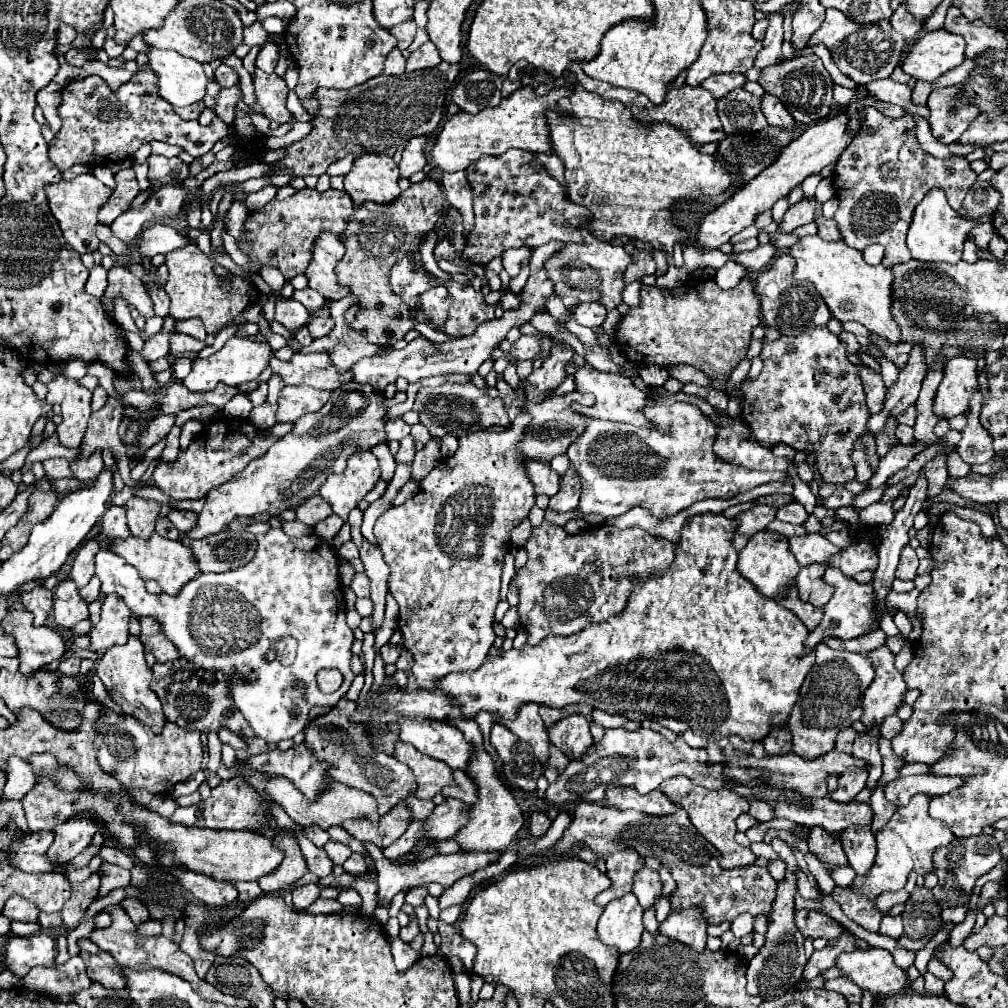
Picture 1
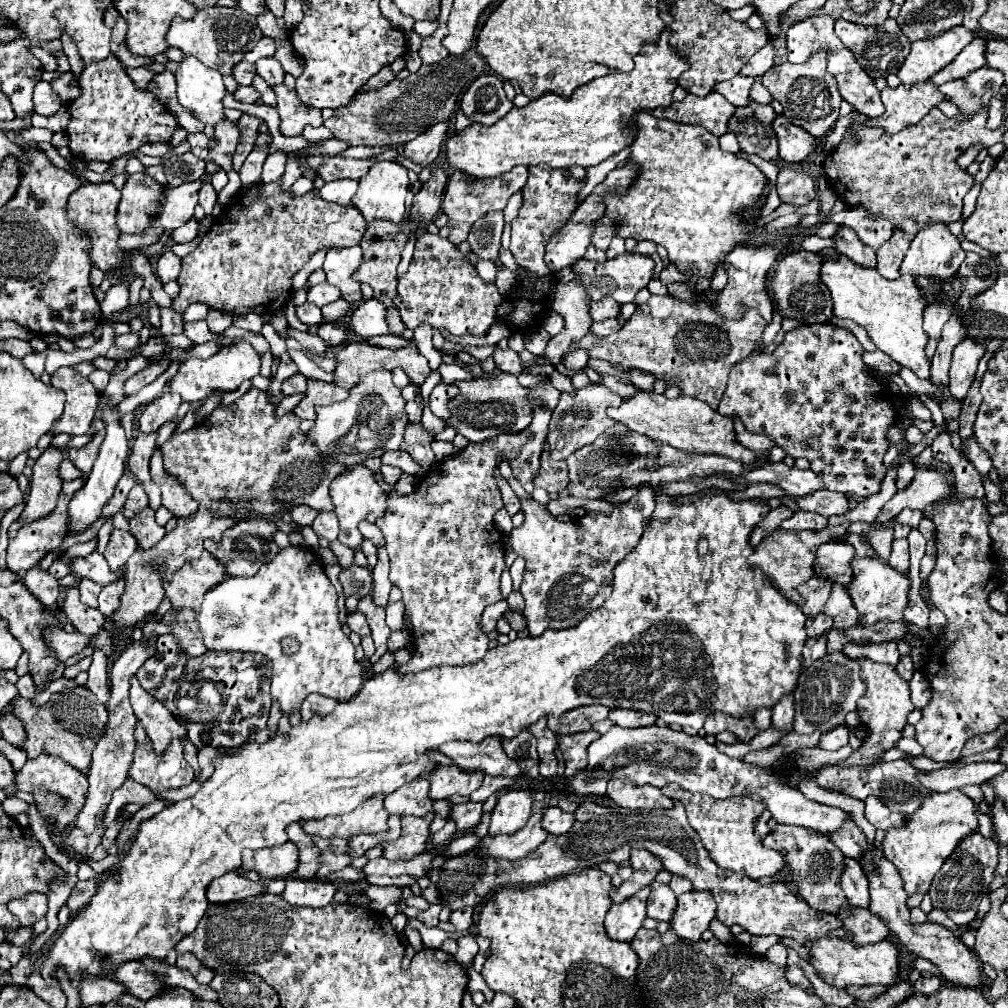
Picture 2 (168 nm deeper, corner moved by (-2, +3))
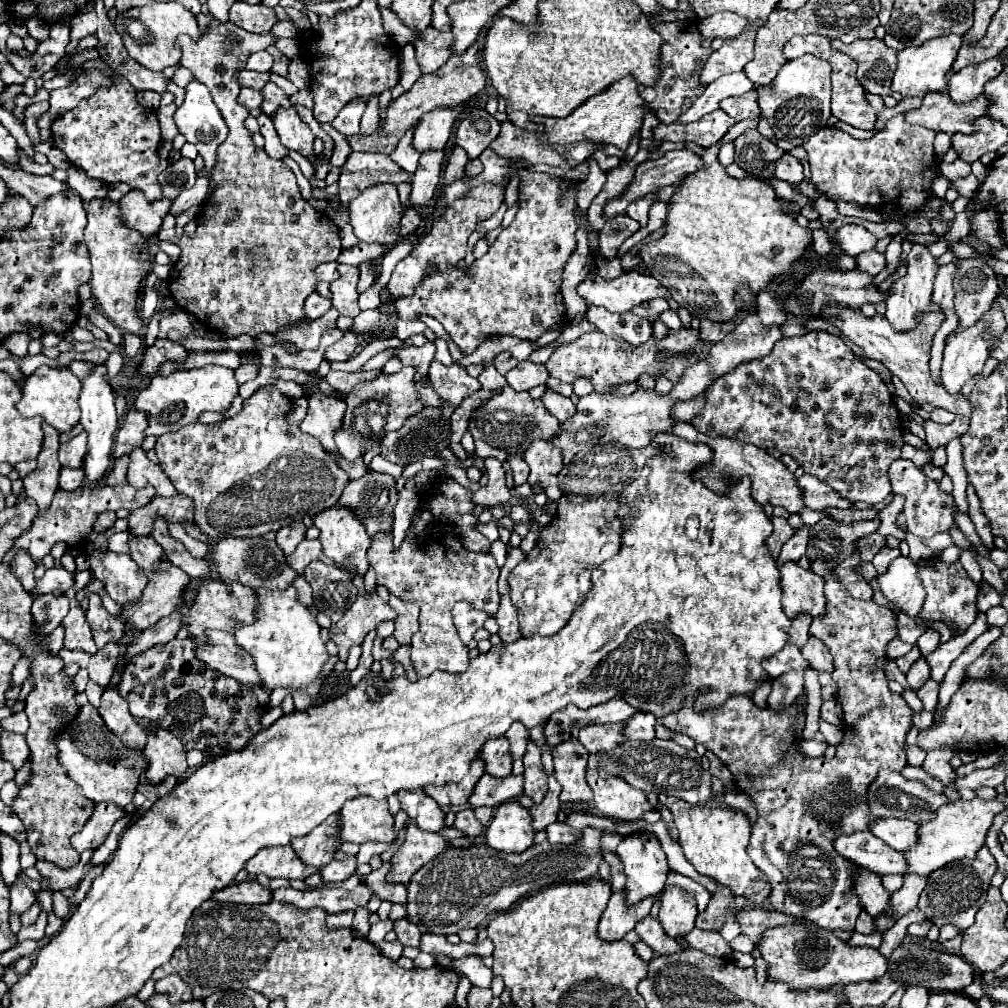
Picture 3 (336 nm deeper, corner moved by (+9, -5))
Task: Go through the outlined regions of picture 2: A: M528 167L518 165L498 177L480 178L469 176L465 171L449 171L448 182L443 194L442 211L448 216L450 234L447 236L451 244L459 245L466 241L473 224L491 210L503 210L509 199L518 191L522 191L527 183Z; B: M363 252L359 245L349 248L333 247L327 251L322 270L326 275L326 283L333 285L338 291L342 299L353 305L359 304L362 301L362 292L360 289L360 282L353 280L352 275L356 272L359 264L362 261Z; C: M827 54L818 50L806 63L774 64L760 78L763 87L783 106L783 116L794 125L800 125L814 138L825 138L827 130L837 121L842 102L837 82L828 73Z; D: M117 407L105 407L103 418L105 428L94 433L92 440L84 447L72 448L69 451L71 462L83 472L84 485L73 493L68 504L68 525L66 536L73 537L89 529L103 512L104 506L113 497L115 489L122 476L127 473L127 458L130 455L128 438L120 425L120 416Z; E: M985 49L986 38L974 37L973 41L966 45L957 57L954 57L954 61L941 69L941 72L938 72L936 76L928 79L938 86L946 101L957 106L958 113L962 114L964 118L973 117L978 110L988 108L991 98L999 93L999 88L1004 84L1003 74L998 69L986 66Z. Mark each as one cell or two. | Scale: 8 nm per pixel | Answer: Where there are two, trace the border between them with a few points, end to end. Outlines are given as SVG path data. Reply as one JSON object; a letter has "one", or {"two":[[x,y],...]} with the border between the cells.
{"A":"one","B":"one","C":"one","D":{"two":[[104,429],[104,438],[100,443],[97,456],[85,477]]},"E":{"two":[[985,66],[983,65],[973,70],[964,77],[949,80],[938,86]]}}

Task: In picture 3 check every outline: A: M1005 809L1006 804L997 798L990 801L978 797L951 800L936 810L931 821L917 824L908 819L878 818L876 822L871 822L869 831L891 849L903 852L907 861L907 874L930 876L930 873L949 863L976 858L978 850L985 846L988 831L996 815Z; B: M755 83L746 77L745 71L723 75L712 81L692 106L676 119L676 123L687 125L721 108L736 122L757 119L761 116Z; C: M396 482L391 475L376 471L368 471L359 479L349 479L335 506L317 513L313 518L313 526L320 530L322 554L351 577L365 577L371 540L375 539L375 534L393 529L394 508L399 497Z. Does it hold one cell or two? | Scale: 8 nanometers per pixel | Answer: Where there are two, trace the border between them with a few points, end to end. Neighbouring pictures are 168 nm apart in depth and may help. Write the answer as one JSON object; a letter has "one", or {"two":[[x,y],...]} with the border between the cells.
{"A":{"two":[[919,824],[917,828],[917,842],[902,851]]},"B":{"two":[[754,89],[751,88],[742,94],[727,96],[719,104],[720,107]]},"C":{"two":[[335,506],[340,505],[347,508],[361,523],[371,539]]}}

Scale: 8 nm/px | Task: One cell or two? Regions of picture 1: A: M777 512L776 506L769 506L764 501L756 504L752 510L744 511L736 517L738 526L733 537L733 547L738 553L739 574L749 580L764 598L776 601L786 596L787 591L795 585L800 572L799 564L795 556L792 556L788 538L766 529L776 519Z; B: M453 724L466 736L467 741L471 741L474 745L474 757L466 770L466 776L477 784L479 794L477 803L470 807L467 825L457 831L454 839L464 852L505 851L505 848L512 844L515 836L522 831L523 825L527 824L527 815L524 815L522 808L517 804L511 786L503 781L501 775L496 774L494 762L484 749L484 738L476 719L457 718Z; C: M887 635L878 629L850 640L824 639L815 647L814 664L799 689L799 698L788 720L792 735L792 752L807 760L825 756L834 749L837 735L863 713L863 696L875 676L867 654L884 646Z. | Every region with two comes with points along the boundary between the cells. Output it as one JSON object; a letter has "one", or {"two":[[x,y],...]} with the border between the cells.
{"A":{"two":[[766,529],[757,531],[746,542],[740,553]]},"B":"one","C":{"two":[[823,643],[831,648],[846,649],[865,655]]}}

